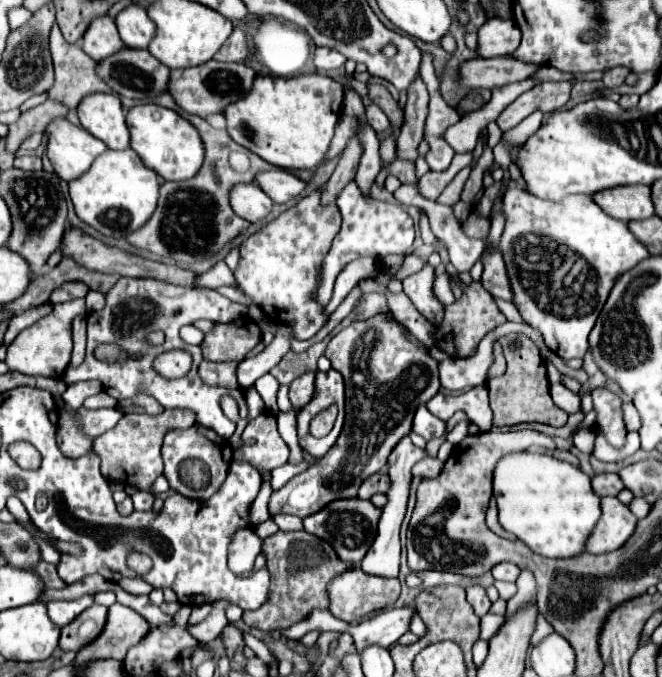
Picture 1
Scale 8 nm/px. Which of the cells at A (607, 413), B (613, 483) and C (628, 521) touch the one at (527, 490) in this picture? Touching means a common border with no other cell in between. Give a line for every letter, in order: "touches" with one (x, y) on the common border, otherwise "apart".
A: apart
B: touches (593, 490)
C: touches (595, 523)

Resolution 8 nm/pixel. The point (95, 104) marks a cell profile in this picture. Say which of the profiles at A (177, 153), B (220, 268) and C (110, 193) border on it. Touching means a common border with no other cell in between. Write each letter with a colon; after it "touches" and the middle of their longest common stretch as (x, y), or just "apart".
A: touches (128, 130)
B: apart
C: touches (118, 149)

